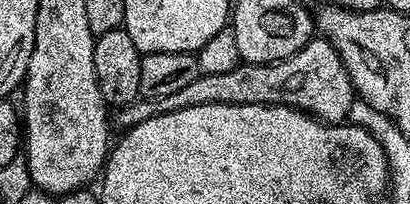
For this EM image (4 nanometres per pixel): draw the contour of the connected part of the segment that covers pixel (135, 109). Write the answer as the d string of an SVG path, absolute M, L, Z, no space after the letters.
M320 36L310 38L309 43L290 58L279 60L275 64L242 64L231 72L215 72L214 74L201 74L191 84L179 88L179 92L171 92L171 96L163 96L152 100L138 100L122 106L116 111L117 118L122 127L137 126L156 114L166 114L179 108L191 108L199 104L263 104L264 106L292 106L295 110L304 110L305 113L321 119L323 122L341 124L348 119L351 104L355 100L353 81L349 75L349 68L345 64L341 52L331 43Z

